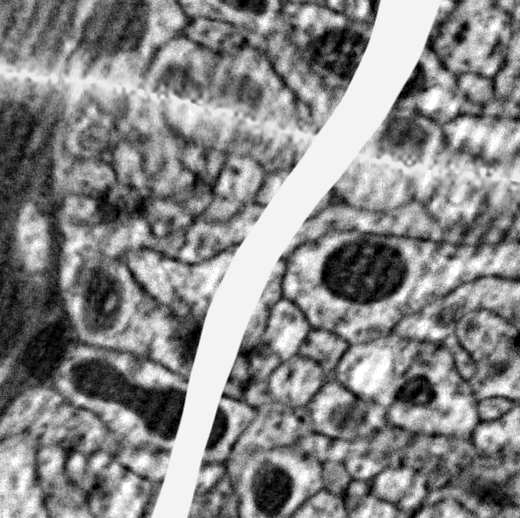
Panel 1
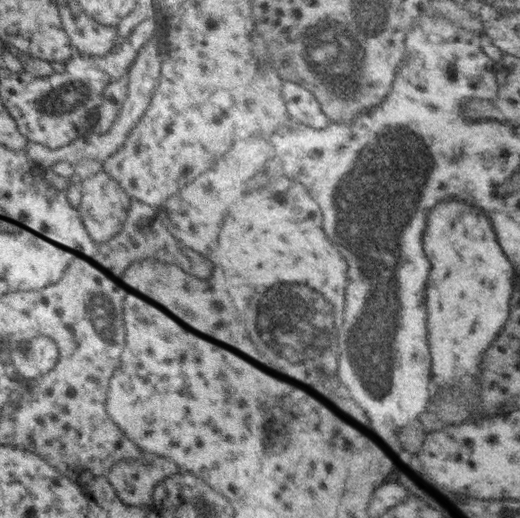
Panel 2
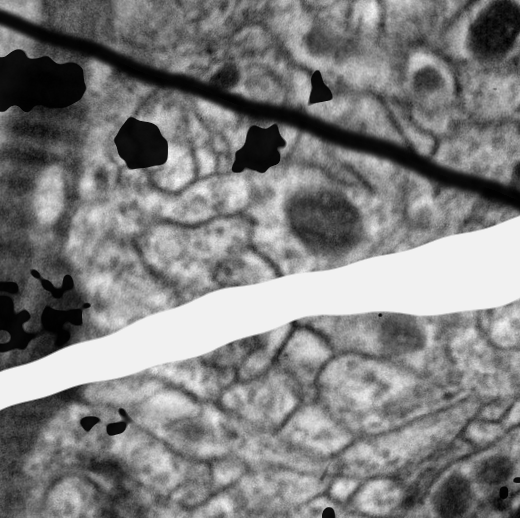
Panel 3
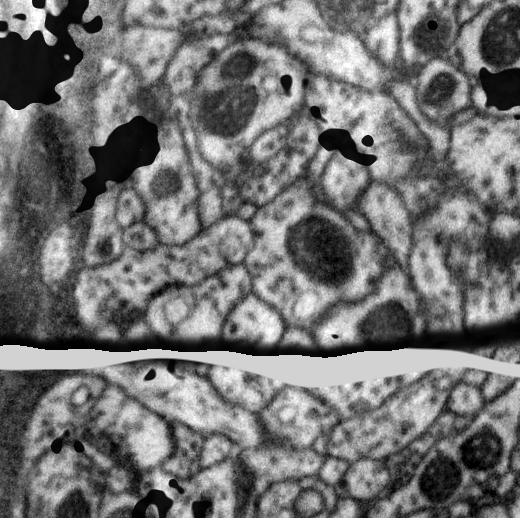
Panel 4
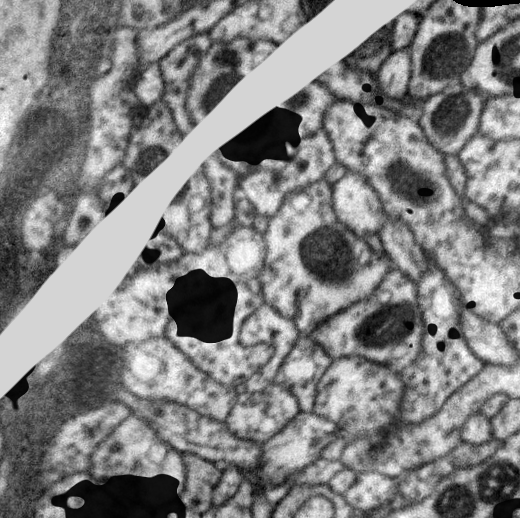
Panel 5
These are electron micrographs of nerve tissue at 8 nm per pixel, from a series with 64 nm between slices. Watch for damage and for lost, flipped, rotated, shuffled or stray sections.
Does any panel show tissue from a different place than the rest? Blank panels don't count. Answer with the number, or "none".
2

